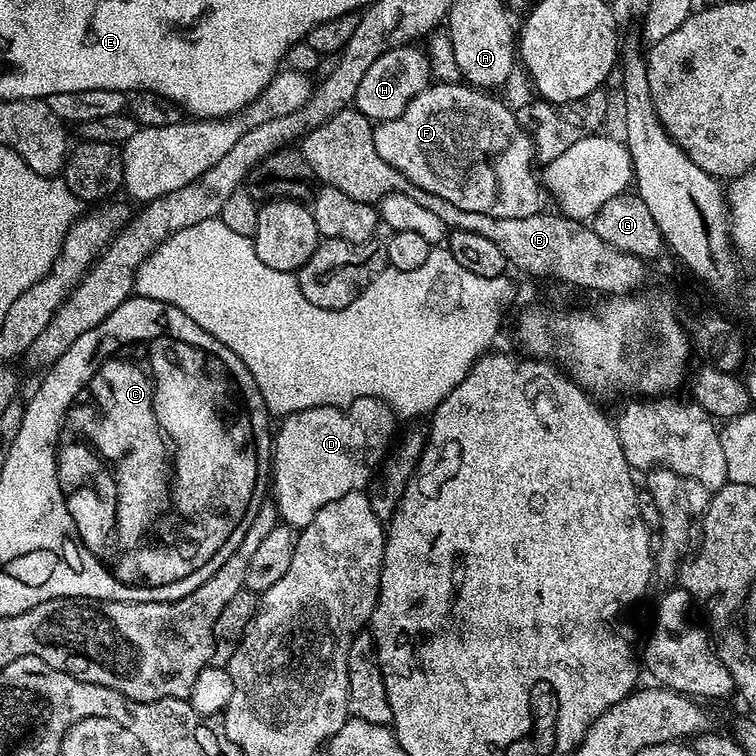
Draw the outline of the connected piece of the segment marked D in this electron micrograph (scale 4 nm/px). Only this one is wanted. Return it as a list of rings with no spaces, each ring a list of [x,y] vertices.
[[[360,396],[353,404],[344,407],[329,406],[326,408],[307,408],[301,412],[291,412],[289,416],[283,417],[283,419],[279,421],[280,429],[275,429],[274,432],[272,462],[270,465],[270,496],[275,503],[277,517],[279,517],[287,527],[293,530],[299,530],[305,528],[310,522],[314,522],[318,510],[322,510],[322,506],[326,506],[326,502],[334,502],[334,498],[342,498],[342,494],[365,491],[374,479],[372,468],[379,469],[389,455],[390,449],[393,447],[394,437],[397,435],[396,423],[398,423],[398,417],[396,413],[393,412],[392,407],[384,403],[383,400],[379,400],[373,396]]]

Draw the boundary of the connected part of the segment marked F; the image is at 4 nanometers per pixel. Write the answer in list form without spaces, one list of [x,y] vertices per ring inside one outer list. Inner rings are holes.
[[[464,82],[429,83],[422,94],[415,96],[410,102],[410,106],[406,106],[406,110],[402,114],[398,114],[398,118],[381,120],[373,127],[374,150],[378,150],[378,155],[390,166],[394,166],[394,170],[398,170],[398,174],[406,174],[406,178],[410,178],[410,182],[414,182],[414,186],[422,186],[422,190],[430,190],[430,194],[438,194],[438,198],[446,198],[446,202],[454,202],[454,206],[458,206],[458,210],[474,210],[478,214],[490,214],[494,218],[530,218],[534,214],[545,211],[546,208],[546,204],[544,204],[545,185],[538,172],[536,176],[536,168],[532,165],[532,159],[535,161],[538,156],[534,140],[526,130],[522,130],[515,111],[511,107],[508,109],[502,101],[495,100],[492,96],[495,95],[473,88]]]

